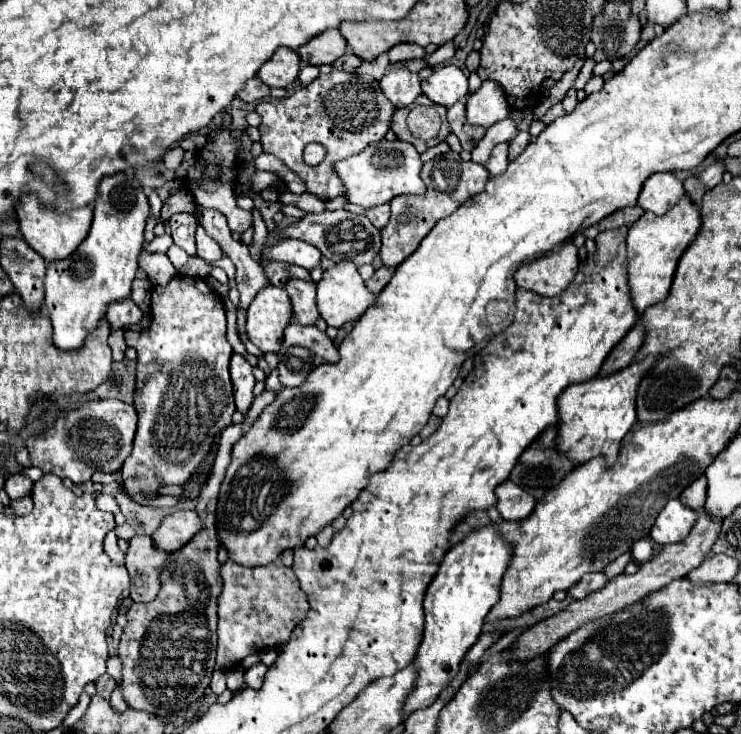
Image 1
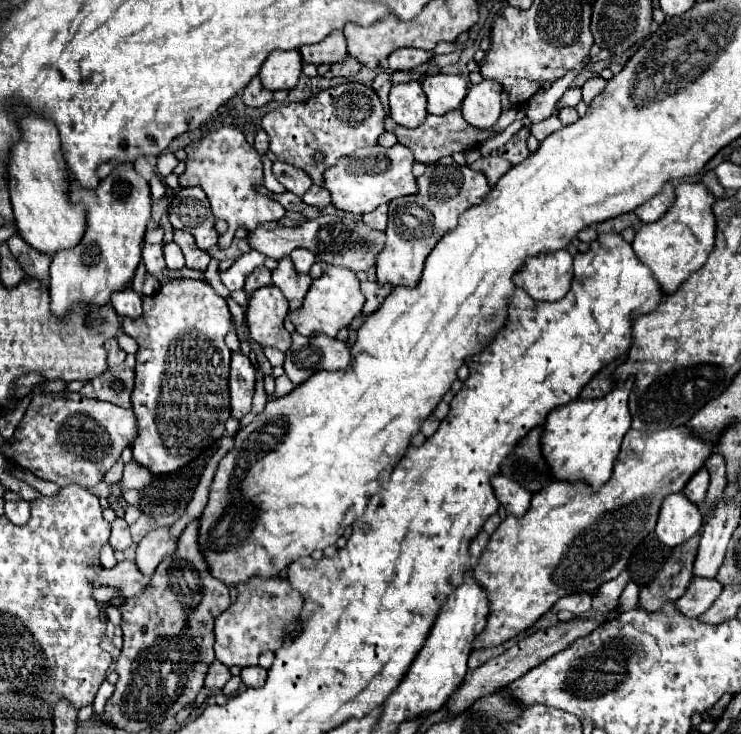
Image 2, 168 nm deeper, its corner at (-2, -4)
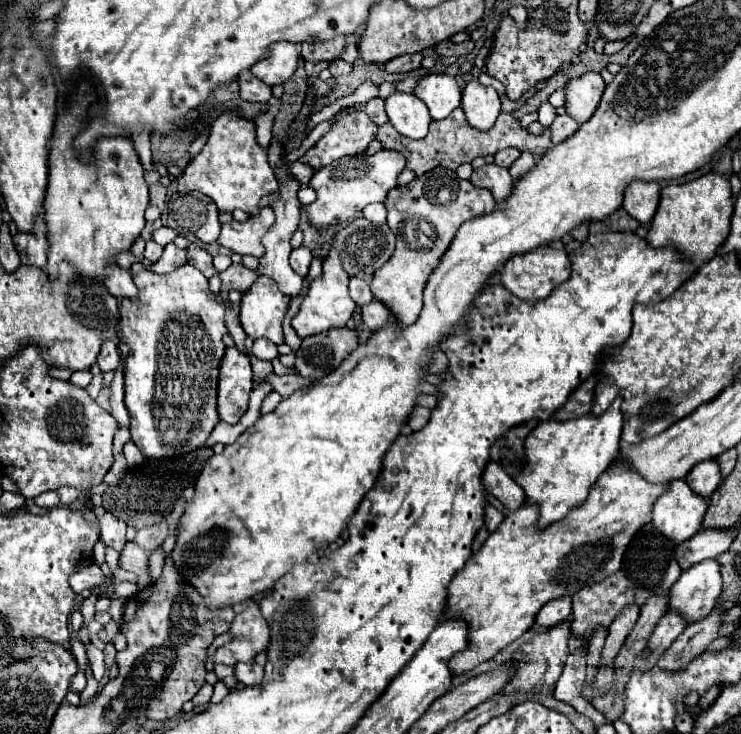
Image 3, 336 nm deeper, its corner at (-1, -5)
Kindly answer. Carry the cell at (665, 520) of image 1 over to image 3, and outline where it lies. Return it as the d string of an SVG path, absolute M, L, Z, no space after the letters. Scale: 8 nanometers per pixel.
M674 480L654 502L652 524L674 544L680 544L700 530L706 508L706 498L696 494L684 480Z

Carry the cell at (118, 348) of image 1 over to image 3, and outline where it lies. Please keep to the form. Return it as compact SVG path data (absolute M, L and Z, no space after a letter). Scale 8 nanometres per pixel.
M106 340L98 354L98 366L102 372L112 372L118 368L118 364L120 364L118 344L116 344L116 340Z

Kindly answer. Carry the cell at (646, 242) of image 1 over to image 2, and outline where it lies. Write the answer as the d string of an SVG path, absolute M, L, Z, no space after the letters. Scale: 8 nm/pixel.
M701 183L677 185L677 199L669 213L655 223L643 223L633 239L637 259L647 265L657 279L663 295L671 295L677 287L703 265L715 243L715 217L711 213L715 197Z

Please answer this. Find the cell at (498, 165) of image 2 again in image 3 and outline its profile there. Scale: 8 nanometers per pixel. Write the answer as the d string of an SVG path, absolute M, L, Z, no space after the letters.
M484 164L482 168L472 172L470 182L476 188L486 188L492 192L492 196L496 198L496 202L502 202L510 196L514 180L510 176L510 172L506 168L500 168L496 164Z

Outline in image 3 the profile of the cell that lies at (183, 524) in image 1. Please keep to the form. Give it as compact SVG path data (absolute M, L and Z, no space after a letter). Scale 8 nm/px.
M128 542L124 546L124 550L120 552L120 558L118 558L118 566L128 570L128 572L134 572L140 576L140 582L138 582L138 588L144 590L146 586L150 586L150 572L148 572L148 554L136 546L134 542Z

